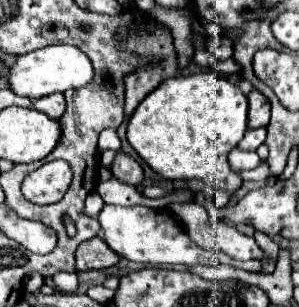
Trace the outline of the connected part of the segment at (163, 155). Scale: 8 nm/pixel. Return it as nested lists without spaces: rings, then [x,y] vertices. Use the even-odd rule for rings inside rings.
[[[218,73],[178,75],[162,81],[136,107],[128,121],[128,143],[166,179],[202,179],[210,187],[234,195],[243,180],[228,167],[228,153],[246,133],[246,115],[246,95]]]

